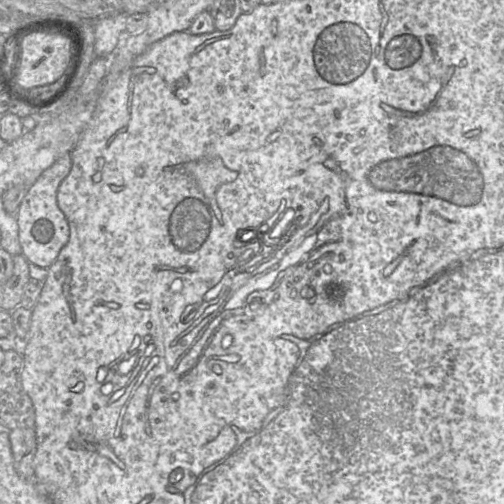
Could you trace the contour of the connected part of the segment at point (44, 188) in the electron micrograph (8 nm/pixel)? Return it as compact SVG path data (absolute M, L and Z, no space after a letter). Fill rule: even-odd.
M66 153L38 177L16 212L22 254L29 263L41 268L48 269L69 240L69 224L58 206L57 191L71 167L71 153Z

